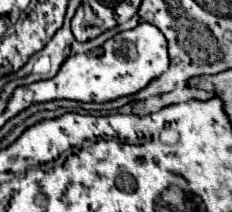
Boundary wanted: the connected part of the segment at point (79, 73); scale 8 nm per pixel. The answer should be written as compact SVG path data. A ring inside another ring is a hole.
M139 23L131 31L121 31L113 39L109 39L103 47L71 55L59 69L59 73L53 79L37 81L33 85L27 85L35 93L35 103L41 101L53 101L53 99L71 99L71 101L113 101L123 95L133 95L139 89L143 89L151 79L159 77L169 67L169 55L167 55L167 41L163 33L151 25L151 23Z

